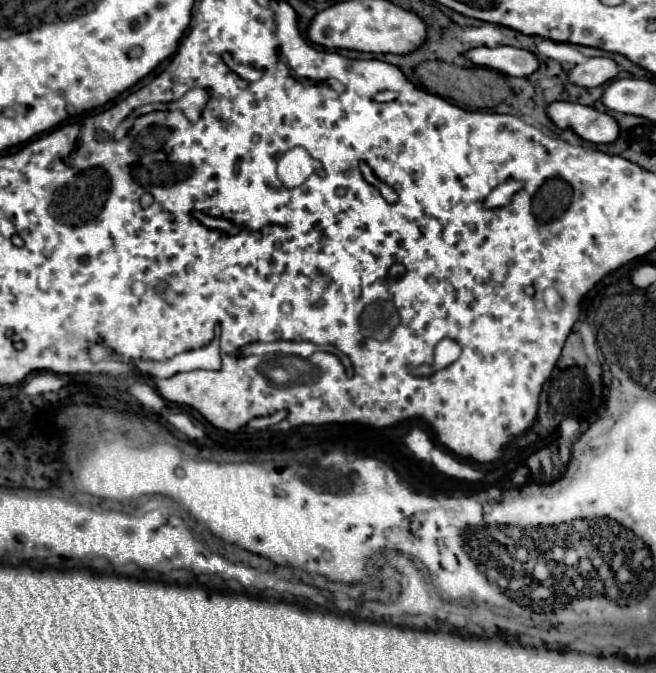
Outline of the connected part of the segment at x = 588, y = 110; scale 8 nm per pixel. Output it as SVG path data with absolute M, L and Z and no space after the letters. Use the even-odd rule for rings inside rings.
M550 103L546 107L546 115L558 129L572 129L584 141L614 143L620 135L618 123L610 115L580 103Z

